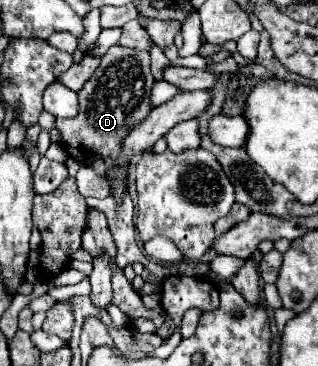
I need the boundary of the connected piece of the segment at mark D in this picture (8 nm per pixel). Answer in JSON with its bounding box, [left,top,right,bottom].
[56,46,154,184]

